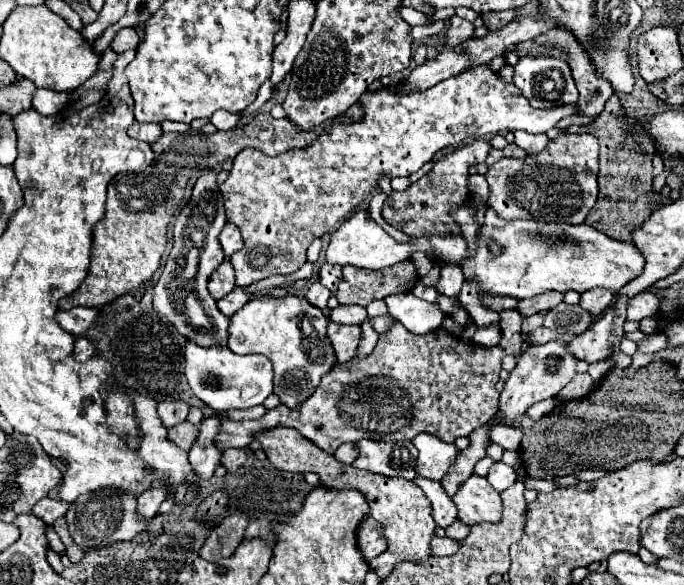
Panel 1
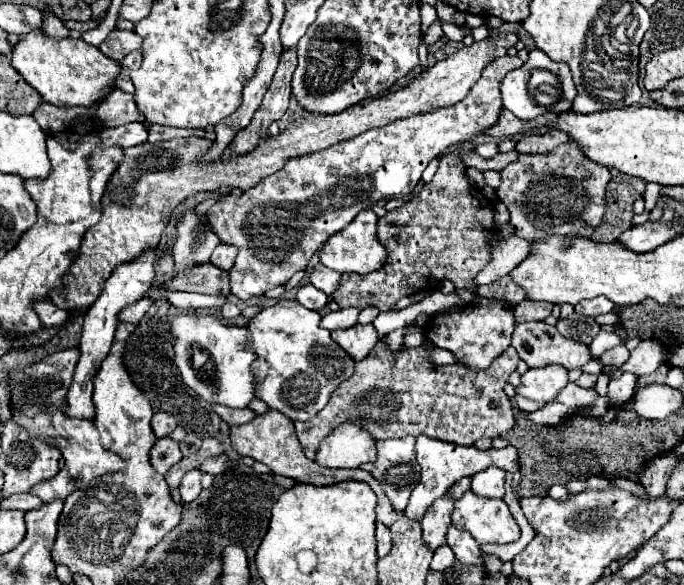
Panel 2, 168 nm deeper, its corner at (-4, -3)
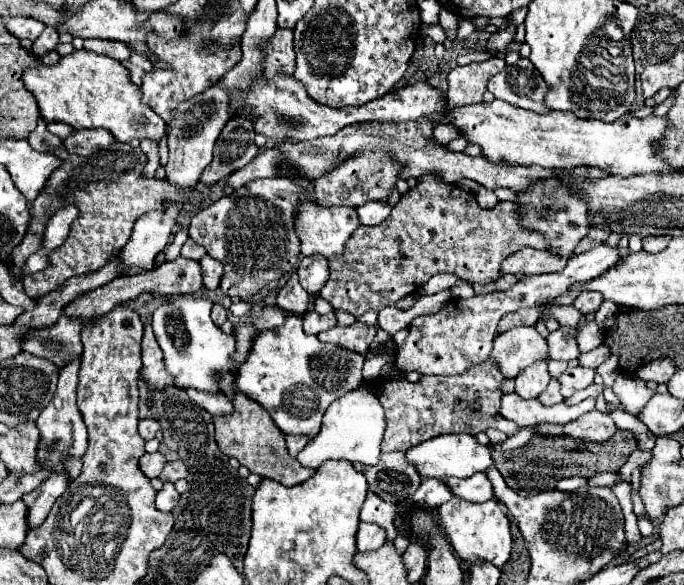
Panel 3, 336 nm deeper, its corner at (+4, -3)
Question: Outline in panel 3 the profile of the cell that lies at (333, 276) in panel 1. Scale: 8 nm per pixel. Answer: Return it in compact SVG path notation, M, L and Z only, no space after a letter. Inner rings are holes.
M308 256L302 258L296 270L302 288L306 288L308 294L318 294L320 288L328 280L328 260L324 256Z

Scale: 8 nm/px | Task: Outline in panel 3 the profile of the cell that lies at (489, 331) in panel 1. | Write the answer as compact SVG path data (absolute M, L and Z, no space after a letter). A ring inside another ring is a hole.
M600 244L586 254L570 256L566 268L554 274L538 274L524 276L512 288L504 292L492 292L486 296L472 296L468 300L450 300L440 312L416 316L408 326L408 336L400 348L396 348L396 368L400 372L418 372L422 376L440 374L454 376L466 372L470 366L488 360L488 352L492 352L492 338L496 336L496 326L502 316L508 312L516 312L524 306L544 306L552 304L558 296L562 296L570 286L578 282L578 276L600 276L618 260L618 248L610 248Z

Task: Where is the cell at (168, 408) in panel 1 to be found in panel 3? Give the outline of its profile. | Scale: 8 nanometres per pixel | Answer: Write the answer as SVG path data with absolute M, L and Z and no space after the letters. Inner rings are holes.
M146 418L146 420L140 420L140 422L138 422L138 432L140 432L140 436L142 436L144 440L152 440L152 438L158 434L158 430L160 430L160 424L158 424L156 420Z

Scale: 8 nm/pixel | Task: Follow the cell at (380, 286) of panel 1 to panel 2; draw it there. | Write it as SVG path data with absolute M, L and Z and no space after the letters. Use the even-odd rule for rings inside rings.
M444 154L432 182L424 184L418 196L378 220L378 236L386 248L390 248L388 264L368 276L343 273L332 298L340 308L354 306L362 310L376 306L390 310L404 296L424 292L426 288L434 290L436 282L442 278L452 280L458 290L470 290L476 274L490 260L488 244L496 232L512 234L512 228L510 224L500 230L494 228L492 202L486 202L480 190L468 182L466 164L460 154Z

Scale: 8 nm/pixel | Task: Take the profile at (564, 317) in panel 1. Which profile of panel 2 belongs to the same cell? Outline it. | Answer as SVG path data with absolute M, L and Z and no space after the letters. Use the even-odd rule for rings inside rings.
M578 312L570 314L568 318L560 318L556 322L556 330L570 340L578 340L582 344L590 344L594 340L594 336L602 330L600 324L594 318L588 316L580 316Z

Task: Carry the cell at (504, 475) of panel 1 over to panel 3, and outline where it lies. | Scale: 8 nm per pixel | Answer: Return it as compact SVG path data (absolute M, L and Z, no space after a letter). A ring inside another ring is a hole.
M478 472L476 476L470 476L468 480L446 478L446 480L440 480L440 482L444 482L450 488L452 494L456 494L458 498L464 498L468 502L486 502L486 500L494 498L492 484L484 476L484 472Z

